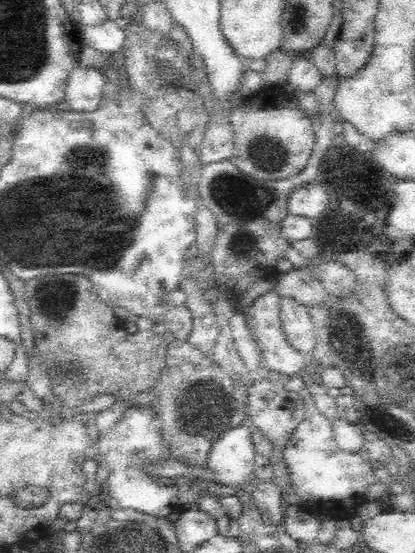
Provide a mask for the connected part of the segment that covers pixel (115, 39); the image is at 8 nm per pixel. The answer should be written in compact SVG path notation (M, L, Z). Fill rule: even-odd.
M106 20L98 25L78 25L81 30L83 43L108 56L116 53L124 45L125 31L116 21Z

